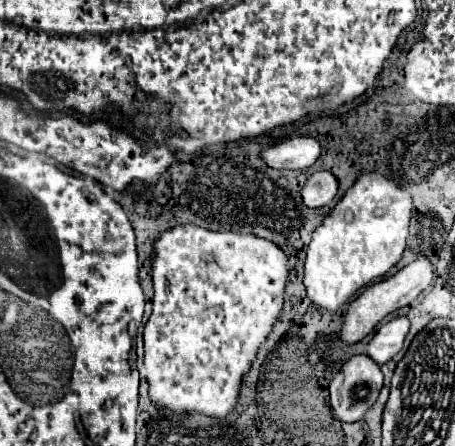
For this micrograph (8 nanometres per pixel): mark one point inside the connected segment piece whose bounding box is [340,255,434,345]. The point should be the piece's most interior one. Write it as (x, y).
(375, 302)

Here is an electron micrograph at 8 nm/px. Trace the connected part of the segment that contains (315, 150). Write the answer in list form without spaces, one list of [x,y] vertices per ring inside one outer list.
[[[288,137],[262,151],[262,159],[274,169],[308,169],[320,157],[320,143],[312,137]]]

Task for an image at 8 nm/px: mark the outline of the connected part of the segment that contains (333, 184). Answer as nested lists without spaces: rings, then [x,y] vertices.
[[[318,171],[304,185],[302,199],[304,199],[304,205],[324,207],[332,203],[336,193],[338,193],[338,179],[328,171]]]

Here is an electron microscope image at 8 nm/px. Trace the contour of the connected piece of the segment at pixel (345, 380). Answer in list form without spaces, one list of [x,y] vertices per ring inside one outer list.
[[[366,355],[350,357],[328,387],[330,389],[330,407],[332,407],[334,415],[340,421],[348,421],[348,423],[360,421],[364,417],[364,413],[376,403],[382,385],[384,385],[384,375],[382,375],[380,365],[374,359],[370,359]]]

